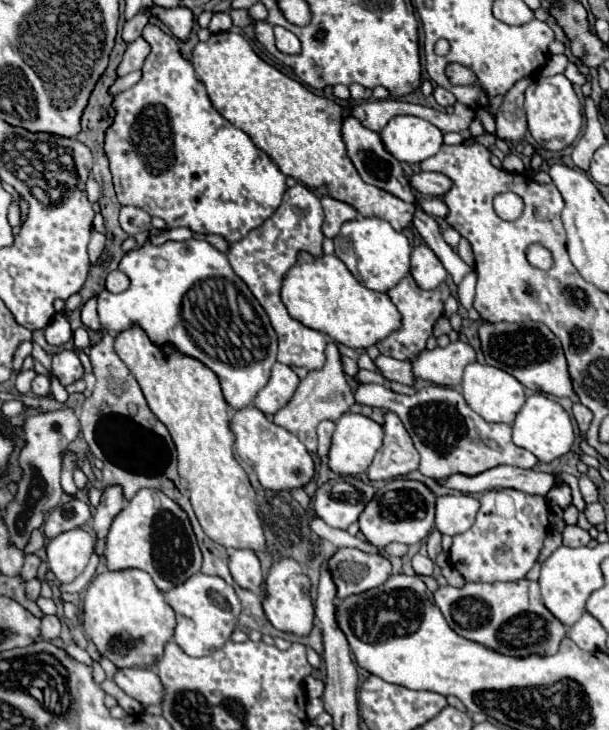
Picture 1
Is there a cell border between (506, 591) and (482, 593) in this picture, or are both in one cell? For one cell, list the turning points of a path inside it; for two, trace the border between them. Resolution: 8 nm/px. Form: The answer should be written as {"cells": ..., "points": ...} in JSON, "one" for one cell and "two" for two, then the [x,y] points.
{"cells":"one","points":[[494,598]]}

